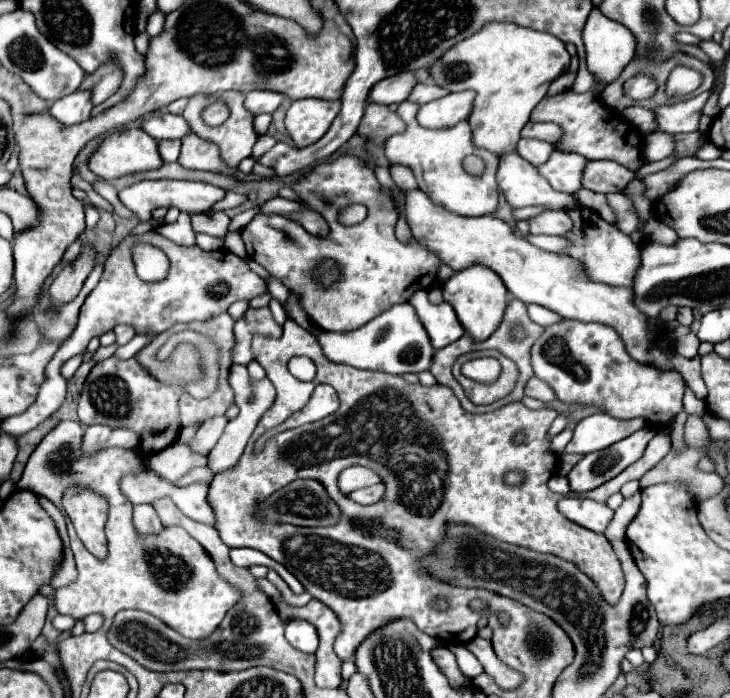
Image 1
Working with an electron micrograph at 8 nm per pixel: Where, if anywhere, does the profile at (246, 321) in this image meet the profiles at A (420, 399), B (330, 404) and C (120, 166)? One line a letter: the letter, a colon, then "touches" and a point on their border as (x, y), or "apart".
A: touches (264, 336)
B: apart
C: apart

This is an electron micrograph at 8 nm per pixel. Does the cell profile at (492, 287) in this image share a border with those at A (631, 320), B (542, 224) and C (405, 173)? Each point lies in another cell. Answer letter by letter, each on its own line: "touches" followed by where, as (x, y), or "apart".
A: touches (492, 270)
B: apart
C: apart

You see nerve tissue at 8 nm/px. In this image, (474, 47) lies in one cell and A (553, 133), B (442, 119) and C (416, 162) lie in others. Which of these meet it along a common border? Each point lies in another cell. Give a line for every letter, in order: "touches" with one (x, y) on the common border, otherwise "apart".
A: touches (523, 127)
B: touches (473, 100)
C: touches (476, 144)

